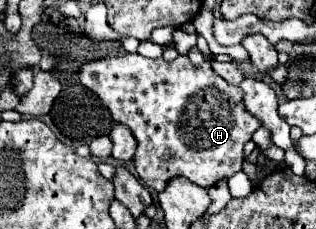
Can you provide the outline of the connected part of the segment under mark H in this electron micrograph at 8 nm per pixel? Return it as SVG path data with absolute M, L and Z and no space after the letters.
M140 54L102 58L80 68L80 82L100 96L104 106L112 112L114 122L126 124L132 130L138 142L134 156L136 172L140 180L156 192L162 192L174 176L184 176L204 188L214 186L220 178L230 178L242 168L244 144L260 128L260 120L250 116L242 104L242 90L220 78L208 62L194 66L188 56L178 56L172 62L162 58L152 60Z

